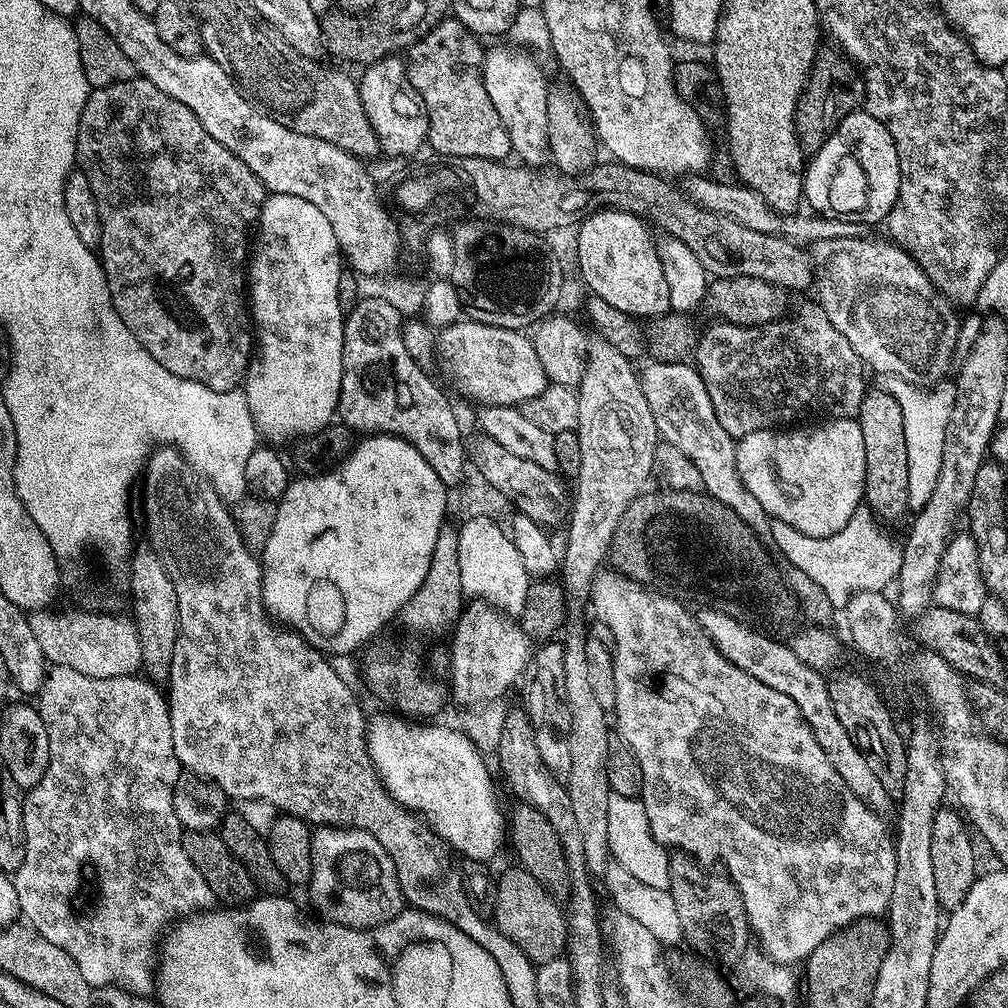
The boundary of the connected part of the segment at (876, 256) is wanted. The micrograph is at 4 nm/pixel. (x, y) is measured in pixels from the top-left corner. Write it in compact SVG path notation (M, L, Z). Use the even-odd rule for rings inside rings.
M852 235L825 236L811 245L814 293L820 309L830 322L834 322L834 330L854 346L858 357L871 371L873 368L876 372L889 372L889 377L914 384L939 384L948 376L948 366L954 360L962 323L961 317L956 317L957 309L932 285L928 275L916 265L914 257L899 244L888 238L871 240L868 236Z

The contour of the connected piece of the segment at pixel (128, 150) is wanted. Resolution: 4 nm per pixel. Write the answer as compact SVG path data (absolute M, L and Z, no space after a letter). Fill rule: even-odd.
M143 78L114 82L110 86L93 88L89 91L87 102L80 106L76 164L78 170L86 174L86 182L90 182L90 190L94 190L94 198L98 202L98 214L102 218L102 242L98 255L106 274L112 305L122 318L122 322L126 322L134 338L138 338L141 346L158 363L166 366L170 374L178 374L178 378L210 386L210 390L237 391L248 371L248 362L254 355L254 325L250 315L250 304L246 299L246 261L250 256L250 233L260 219L260 211L266 199L264 183L256 177L254 170L250 170L250 166L246 166L246 162L242 162L242 158L226 150L222 142L211 136L206 126L198 122L190 106L182 106L178 98L162 94L162 90L154 86L154 82Z

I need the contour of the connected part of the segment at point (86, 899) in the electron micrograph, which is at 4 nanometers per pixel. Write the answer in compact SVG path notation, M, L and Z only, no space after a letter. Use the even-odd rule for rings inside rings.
M52 666L47 669L44 684L38 693L40 699L38 711L42 722L46 722L46 734L50 738L50 762L38 786L27 789L24 796L22 826L26 858L22 858L22 866L12 876L14 890L18 890L21 917L31 927L36 928L38 934L46 938L46 942L54 942L58 950L66 950L66 954L74 958L82 978L86 978L90 986L121 988L133 992L136 996L148 996L153 991L154 953L158 948L160 927L163 926L164 920L171 921L181 914L207 909L211 905L208 903L213 903L214 900L210 886L206 886L206 878L198 874L198 866L190 862L182 846L182 829L178 822L178 814L174 814L174 786L182 775L182 769L174 754L168 701L165 693L161 689L159 692L155 687L159 688L151 679L140 674L118 678L90 678L90 674L78 674L78 670L70 670L70 666ZM92 876L100 880L96 885L92 885Z

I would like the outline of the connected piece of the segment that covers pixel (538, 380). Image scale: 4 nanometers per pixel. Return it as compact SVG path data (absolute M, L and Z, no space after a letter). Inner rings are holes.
M461 318L439 329L434 352L438 360L440 356L440 368L445 378L466 399L477 400L480 406L519 406L540 394L550 383L542 370L542 362L538 362L538 354L531 339L515 328L499 328Z

